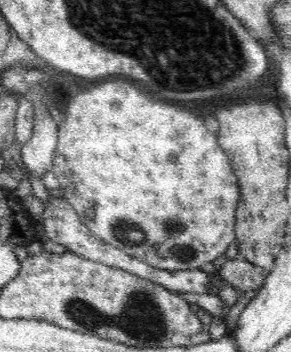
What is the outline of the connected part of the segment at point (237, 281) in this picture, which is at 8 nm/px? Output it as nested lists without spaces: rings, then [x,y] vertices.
[[[240,252],[234,260],[227,260],[216,272],[238,292],[261,288],[266,279],[266,276],[257,271],[255,265],[243,258]]]

